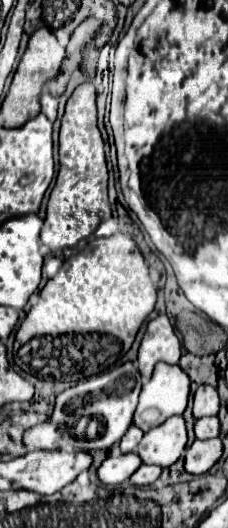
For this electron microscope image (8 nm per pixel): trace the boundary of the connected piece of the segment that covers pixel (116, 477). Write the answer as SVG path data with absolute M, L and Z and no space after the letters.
M127 453L119 454L119 456L109 456L101 468L97 470L97 476L103 484L121 484L125 480L129 480L129 476L141 466L141 458L137 458L137 454Z

